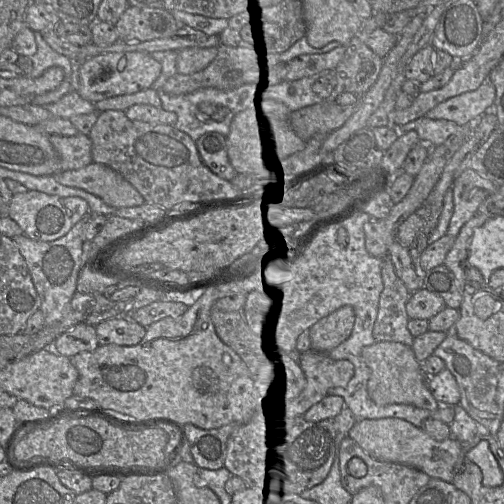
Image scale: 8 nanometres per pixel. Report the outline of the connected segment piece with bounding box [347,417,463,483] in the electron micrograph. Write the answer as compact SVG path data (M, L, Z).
M399 418L364 419L355 423L348 437L353 439L372 458L414 467L430 477L453 481L456 463L463 452L463 444L451 437L438 441L420 427Z

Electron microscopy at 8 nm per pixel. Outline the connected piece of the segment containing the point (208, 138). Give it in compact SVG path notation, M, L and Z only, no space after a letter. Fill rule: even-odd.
M207 132L195 144L201 161L212 173L227 181L236 176L228 159L226 137L217 132Z

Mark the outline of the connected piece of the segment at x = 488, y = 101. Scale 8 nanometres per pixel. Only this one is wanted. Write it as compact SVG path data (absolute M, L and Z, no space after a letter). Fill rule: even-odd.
M486 80L474 91L462 93L439 103L424 117L434 120L445 119L458 125L473 124L494 104L495 96L495 87Z

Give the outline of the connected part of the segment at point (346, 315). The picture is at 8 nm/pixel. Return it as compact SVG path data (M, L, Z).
M350 305L323 317L309 329L311 349L328 354L350 337L354 322L355 312Z

